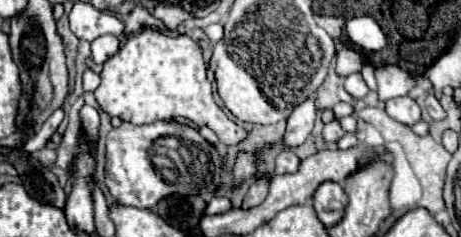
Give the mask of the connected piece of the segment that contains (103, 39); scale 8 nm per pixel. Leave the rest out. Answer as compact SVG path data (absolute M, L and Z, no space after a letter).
M101 35L91 41L91 59L95 63L105 63L119 51L119 39L115 35Z

